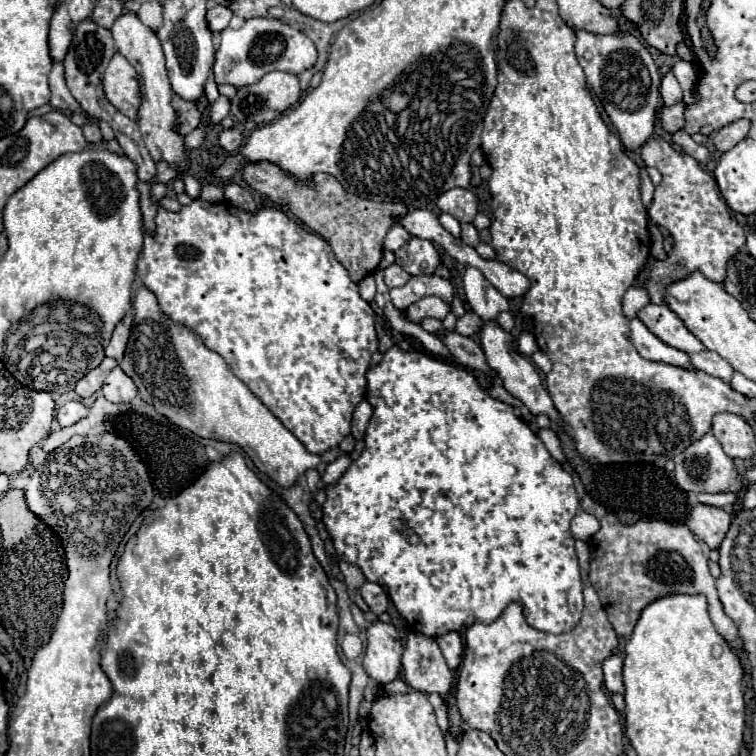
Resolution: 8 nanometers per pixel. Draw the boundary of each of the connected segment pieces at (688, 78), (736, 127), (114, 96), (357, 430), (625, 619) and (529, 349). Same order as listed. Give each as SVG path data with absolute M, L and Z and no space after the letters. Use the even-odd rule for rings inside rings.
M678 61L674 67L672 67L672 73L676 75L678 83L682 85L682 91L684 91L684 103L690 105L696 101L696 71L694 71L694 65L688 63L688 61Z
M740 119L740 121L734 121L730 125L726 125L724 129L720 129L714 137L712 137L712 143L716 147L718 153L726 153L730 151L738 141L742 141L742 137L746 137L750 129L750 123L746 119Z
M116 53L110 65L106 67L102 83L104 83L104 93L108 101L126 117L130 117L132 121L138 121L142 95L140 95L138 73L130 65L130 61L120 53Z
M362 401L356 411L354 411L354 417L352 417L352 437L356 441L360 441L364 437L364 431L366 431L366 425L370 421L370 413L372 413L372 407L368 401Z
M604 515L600 519L600 525L602 525L600 531L596 535L592 535L592 539L588 541L588 545L590 545L590 573L588 573L588 577L590 577L590 583L596 587L600 601L606 609L608 621L612 623L612 627L618 635L622 635L626 639L630 637L630 633L638 621L638 613L650 601L654 601L654 597L662 597L666 593L702 593L708 599L708 611L710 611L712 623L716 625L716 631L730 643L730 647L736 647L736 649L742 647L734 623L722 611L722 603L716 593L716 579L708 571L708 559L704 557L702 547L698 543L696 535L688 529L688 525L684 525L684 523L674 525L668 521L646 521L646 519L640 519L632 525L624 525L614 515Z
M524 331L524 333L520 335L520 339L518 339L518 351L520 351L522 355L530 357L536 349L538 349L538 345L536 345L534 335L532 335L532 333L528 333L528 331Z

